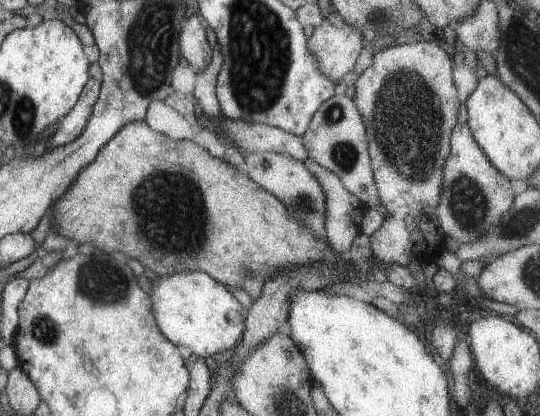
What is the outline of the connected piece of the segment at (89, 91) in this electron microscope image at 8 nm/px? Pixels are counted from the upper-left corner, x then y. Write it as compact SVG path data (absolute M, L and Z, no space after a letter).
M90 77L74 108L58 121L58 129L54 135L48 139L46 148L53 149L57 146L64 146L82 134L92 114L93 106L98 100L100 91L101 81L97 78Z

